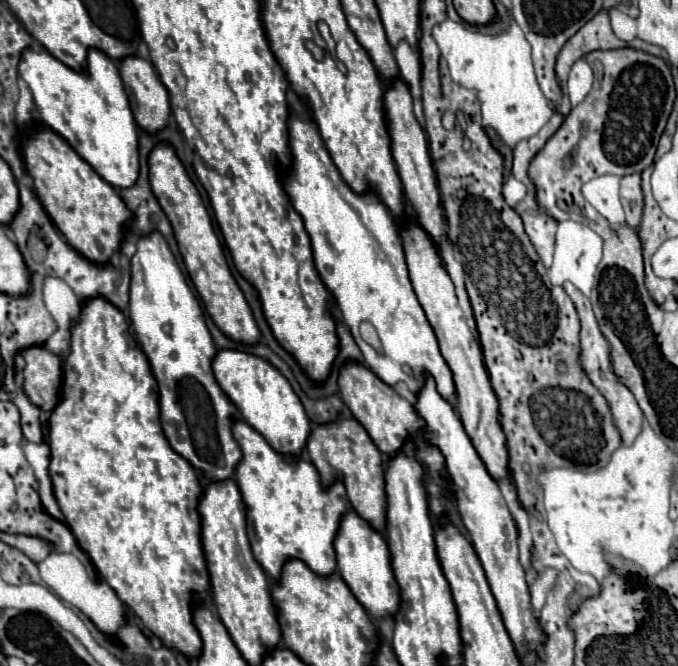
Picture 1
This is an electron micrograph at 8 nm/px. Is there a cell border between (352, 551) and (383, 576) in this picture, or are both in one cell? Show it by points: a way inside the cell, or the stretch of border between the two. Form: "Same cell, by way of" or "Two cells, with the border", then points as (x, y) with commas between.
Same cell, by way of (369, 559)

